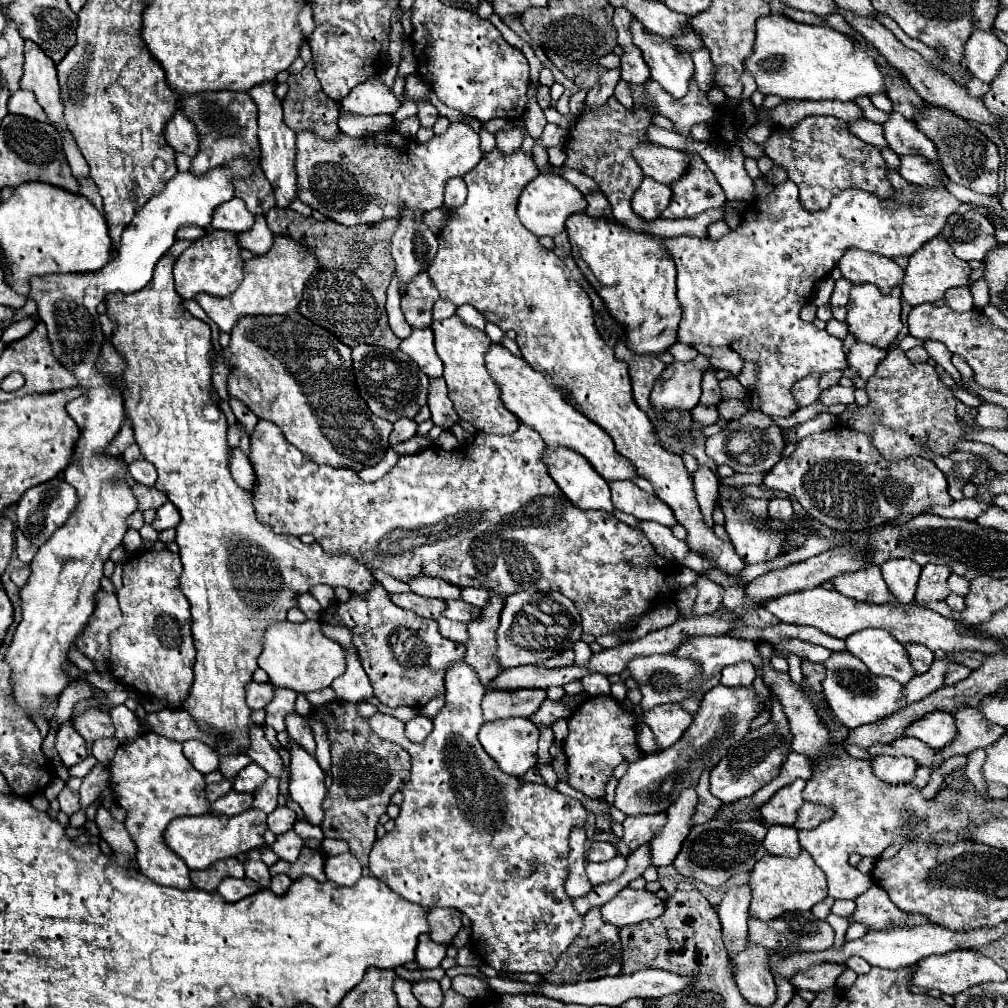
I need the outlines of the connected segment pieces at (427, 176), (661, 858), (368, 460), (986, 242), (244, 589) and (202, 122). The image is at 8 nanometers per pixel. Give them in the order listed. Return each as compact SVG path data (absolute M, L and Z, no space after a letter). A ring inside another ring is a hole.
M451 122L447 132L433 136L429 142L419 144L413 138L403 138L395 130L371 134L371 136L347 136L339 132L333 140L315 136L315 132L297 132L297 180L299 200L319 210L325 218L331 218L343 226L377 224L387 218L399 218L403 208L429 212L443 206L443 190L449 178L465 176L483 158L479 134L463 122Z
M689 786L681 792L679 800L669 806L665 828L661 828L661 832L657 832L657 836L653 836L653 840L649 842L651 866L669 866L675 860L685 836L691 830L697 804L697 786Z
M297 310L285 316L241 318L231 332L231 344L223 350L223 358L231 366L227 386L229 394L243 400L243 404L247 404L259 420L269 420L277 424L285 432L285 438L301 452L309 454L317 464L329 464L333 468L351 468L359 472L365 466L375 466L385 456L393 424L373 416L365 400L355 390L351 348L337 340L325 328L313 326L313 322L301 316ZM349 422L359 422L359 428Z
M979 212L967 214L951 214L947 218L941 236L951 244L953 254L959 260L983 260L987 250L991 250L995 242L995 226L989 222L987 216Z
M163 256L153 272L147 288L133 294L107 296L107 316L117 322L111 344L125 358L127 368L121 378L125 380L125 410L131 418L135 442L143 458L155 464L159 478L157 490L163 490L181 512L181 524L175 528L179 556L183 562L181 590L191 602L193 614L193 640L197 648L195 682L181 708L193 716L195 722L205 722L221 738L215 744L217 756L243 754L249 748L249 732L257 726L251 720L253 710L245 702L245 688L253 680L257 658L261 654L263 630L279 620L285 620L287 610L297 606L297 594L309 592L315 584L345 586L351 592L365 594L373 582L369 568L357 564L351 556L329 556L317 542L303 544L295 536L275 534L263 524L253 508L253 496L241 488L229 470L231 446L227 442L227 418L211 394L211 328L191 316L175 292L173 284L173 258Z
M209 92L183 100L185 114L195 122L201 148L191 162L191 172L203 174L209 168L229 162L233 156L259 156L257 140L257 106L247 92Z

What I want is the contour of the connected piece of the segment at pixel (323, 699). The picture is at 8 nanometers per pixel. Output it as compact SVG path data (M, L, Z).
M323 688L323 690L317 690L317 692L309 692L305 698L309 700L309 704L313 708L323 708L323 706L327 706L335 700L335 692L331 688Z

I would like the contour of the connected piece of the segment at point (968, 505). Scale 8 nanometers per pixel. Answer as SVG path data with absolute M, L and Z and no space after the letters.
M963 498L963 500L959 500L959 502L953 502L951 506L933 506L933 508L925 510L925 512L927 512L927 514L947 516L947 518L975 520L981 512L985 512L985 508L989 508L989 504L985 504L985 502L977 502L975 498Z

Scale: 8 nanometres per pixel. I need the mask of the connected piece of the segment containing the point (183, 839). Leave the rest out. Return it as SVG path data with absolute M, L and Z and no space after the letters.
M245 810L237 816L187 816L175 818L165 830L165 844L185 860L191 870L205 870L213 862L233 858L241 852L249 852L253 848L263 848L263 834L267 830L267 814L261 810Z

